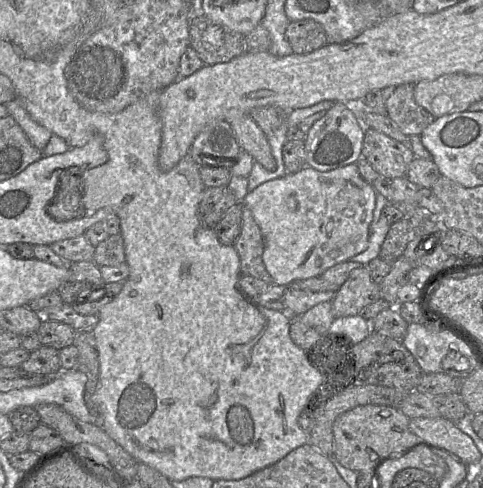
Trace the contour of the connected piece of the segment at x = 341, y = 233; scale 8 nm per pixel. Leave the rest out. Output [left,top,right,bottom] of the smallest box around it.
[243,163,376,285]

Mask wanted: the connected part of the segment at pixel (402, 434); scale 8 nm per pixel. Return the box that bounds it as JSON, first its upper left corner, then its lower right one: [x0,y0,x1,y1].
[333,404,422,472]

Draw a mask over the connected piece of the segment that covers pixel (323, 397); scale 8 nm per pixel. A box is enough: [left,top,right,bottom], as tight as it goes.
[307,332,356,411]

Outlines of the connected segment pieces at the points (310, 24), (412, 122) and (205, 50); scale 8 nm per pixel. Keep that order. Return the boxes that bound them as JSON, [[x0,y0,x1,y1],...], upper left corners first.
[[285,19,328,54],[386,84,436,136],[189,16,246,65]]

